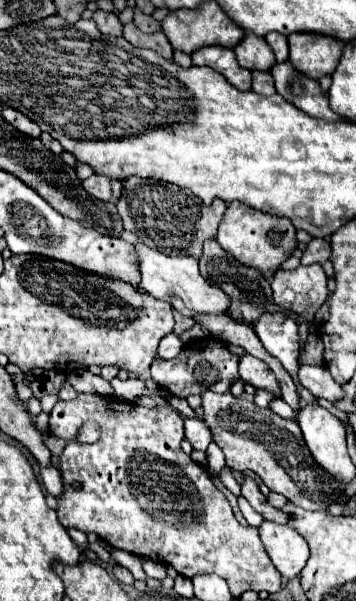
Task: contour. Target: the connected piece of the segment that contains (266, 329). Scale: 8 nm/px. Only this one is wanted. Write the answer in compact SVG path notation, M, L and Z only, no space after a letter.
M263 315L255 323L255 333L269 355L273 355L293 377L299 397L304 404L318 403L310 391L298 380L299 370L299 333L297 323L293 319L285 319L279 315Z

